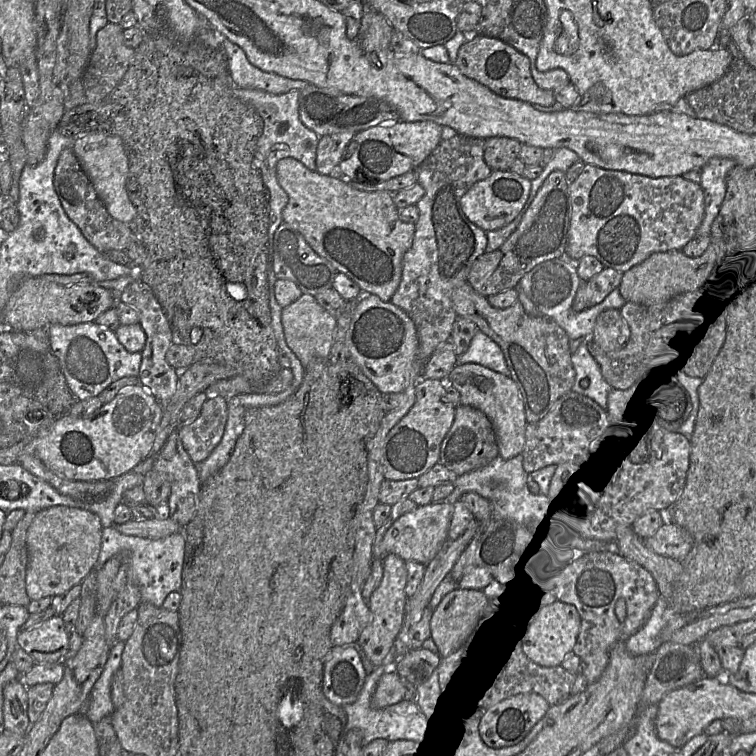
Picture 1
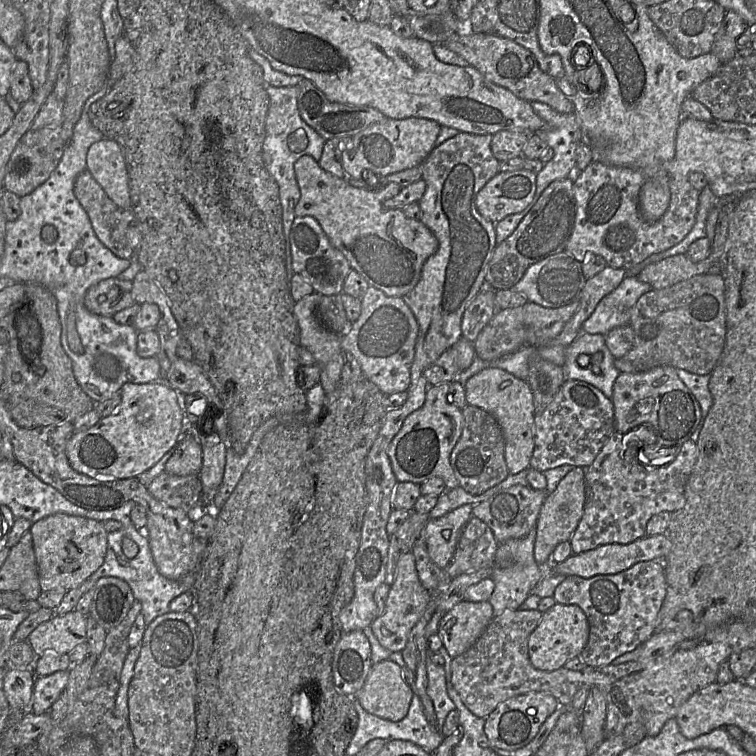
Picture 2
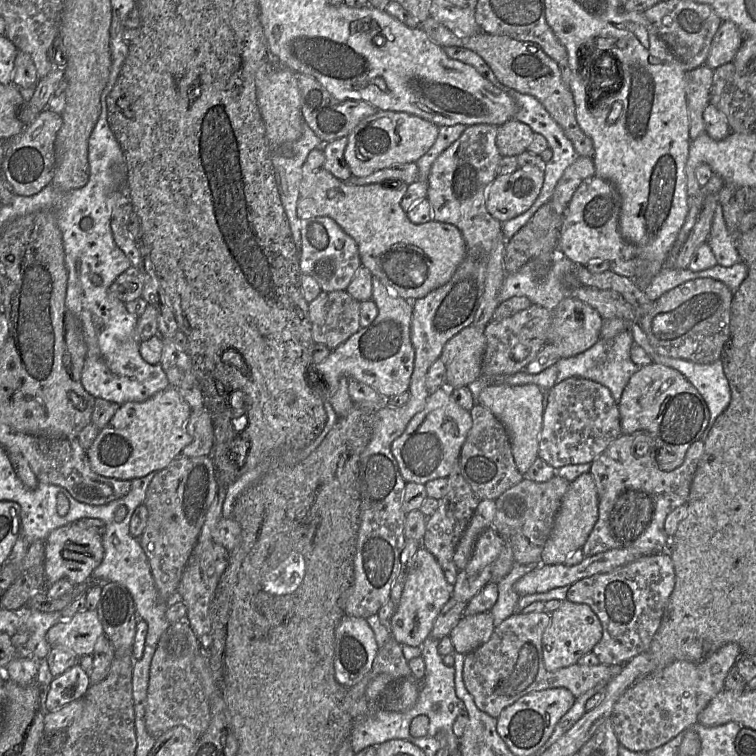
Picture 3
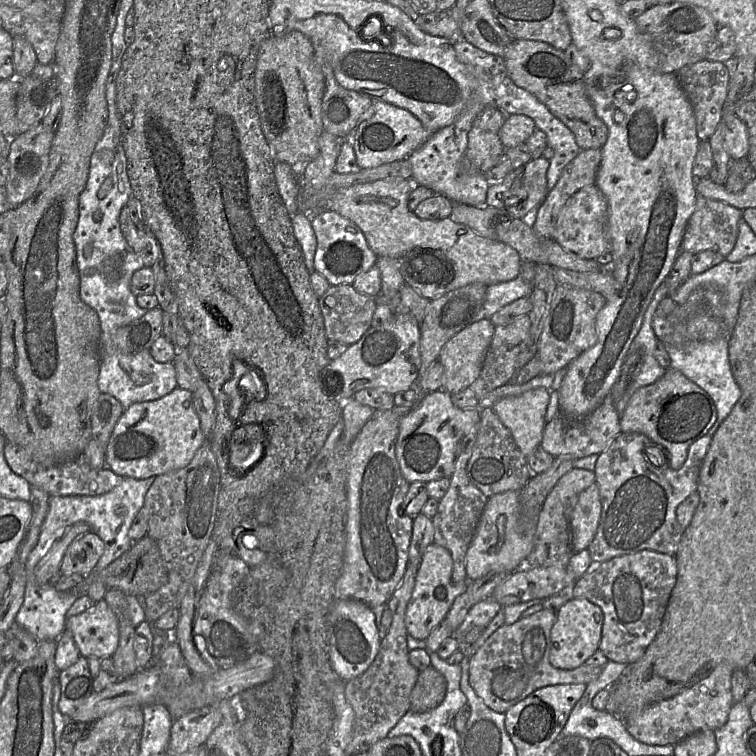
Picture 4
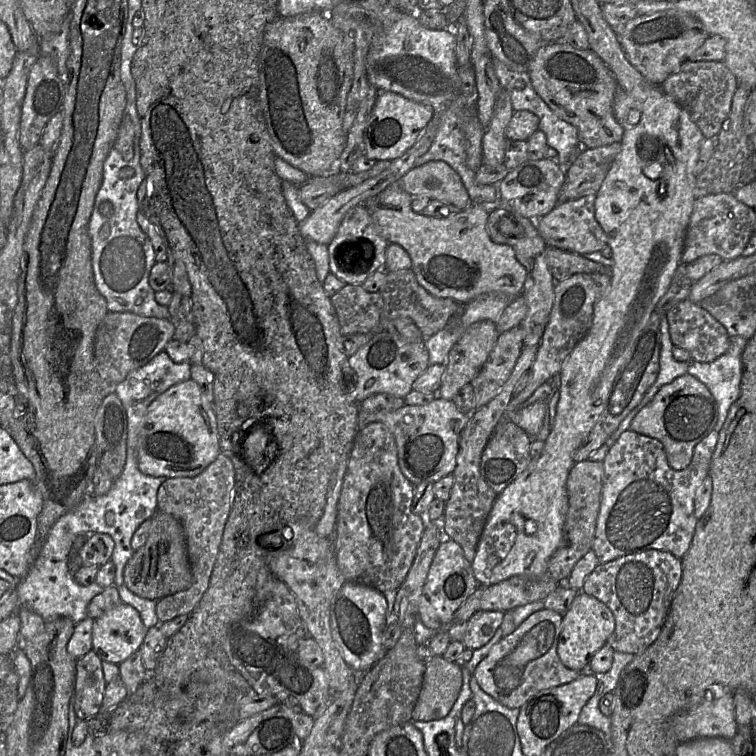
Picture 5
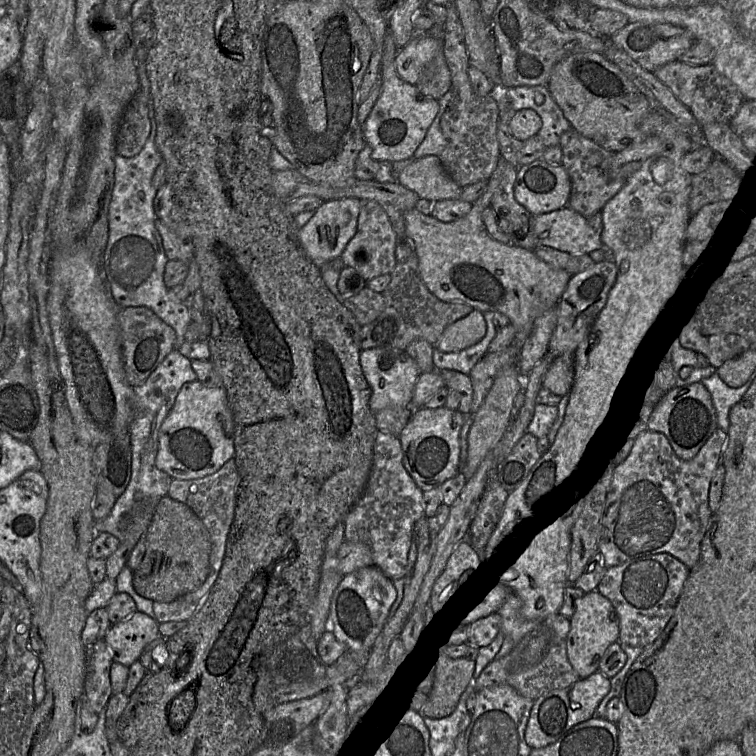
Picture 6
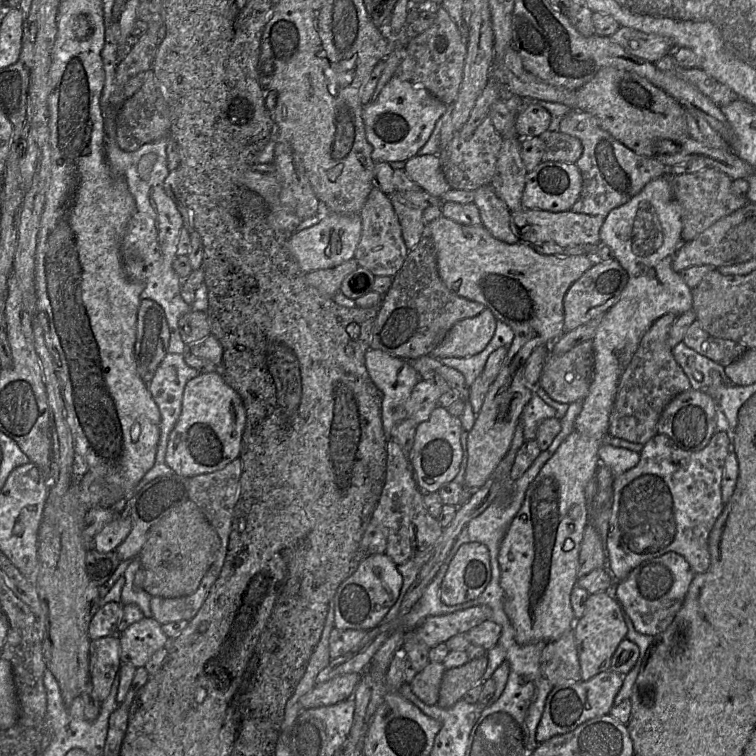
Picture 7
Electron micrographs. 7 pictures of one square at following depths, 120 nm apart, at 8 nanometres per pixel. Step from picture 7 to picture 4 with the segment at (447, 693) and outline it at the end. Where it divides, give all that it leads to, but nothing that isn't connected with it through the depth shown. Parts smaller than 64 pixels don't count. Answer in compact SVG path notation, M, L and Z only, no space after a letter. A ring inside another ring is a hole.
M431 665L422 671L411 692L411 710L427 712L438 707L445 698L447 682L443 674Z

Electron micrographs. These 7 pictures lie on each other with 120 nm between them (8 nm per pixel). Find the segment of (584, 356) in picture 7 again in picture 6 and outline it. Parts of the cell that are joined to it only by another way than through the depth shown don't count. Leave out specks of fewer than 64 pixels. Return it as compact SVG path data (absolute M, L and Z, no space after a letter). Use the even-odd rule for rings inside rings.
M563 354L555 358L542 382L545 388L558 396L567 396L574 381L574 354Z

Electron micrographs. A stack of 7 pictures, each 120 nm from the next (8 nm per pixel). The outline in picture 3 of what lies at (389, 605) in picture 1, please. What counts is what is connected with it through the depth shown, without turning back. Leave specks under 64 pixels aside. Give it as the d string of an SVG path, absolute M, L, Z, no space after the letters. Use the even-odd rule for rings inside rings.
M420 546L414 558L414 566L408 570L403 592L389 621L391 636L401 645L419 647L431 635L435 619L452 597L454 586L447 582L436 558Z

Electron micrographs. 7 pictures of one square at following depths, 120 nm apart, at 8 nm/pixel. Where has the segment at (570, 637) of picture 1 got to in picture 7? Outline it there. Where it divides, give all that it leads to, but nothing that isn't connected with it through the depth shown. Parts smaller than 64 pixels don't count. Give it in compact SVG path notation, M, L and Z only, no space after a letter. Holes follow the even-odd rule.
M597 592L589 595L584 613L574 624L574 639L578 654L581 682L590 680L597 674L611 671L611 658L620 644L626 639L627 626L624 611L611 592Z

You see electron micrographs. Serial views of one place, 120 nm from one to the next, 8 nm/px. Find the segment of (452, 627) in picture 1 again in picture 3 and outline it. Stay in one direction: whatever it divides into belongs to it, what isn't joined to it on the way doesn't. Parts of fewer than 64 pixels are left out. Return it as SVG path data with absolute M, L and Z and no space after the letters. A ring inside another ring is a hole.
M491 612L463 615L449 634L454 650L468 654L486 642L495 628Z

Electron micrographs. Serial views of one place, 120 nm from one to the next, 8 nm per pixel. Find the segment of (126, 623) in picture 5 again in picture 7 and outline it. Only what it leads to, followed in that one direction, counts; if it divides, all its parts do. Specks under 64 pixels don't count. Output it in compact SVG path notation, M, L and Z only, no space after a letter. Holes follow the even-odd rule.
M144 617L118 633L120 641L120 661L134 667L144 667L151 656L159 649L167 647L170 639L162 630L162 625L153 617Z

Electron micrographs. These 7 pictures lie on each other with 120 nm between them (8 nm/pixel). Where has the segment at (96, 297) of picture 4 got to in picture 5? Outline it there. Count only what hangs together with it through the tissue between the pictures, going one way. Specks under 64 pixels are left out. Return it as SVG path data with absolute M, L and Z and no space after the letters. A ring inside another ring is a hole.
M114 145L104 162L103 181L88 226L92 239L91 260L94 281L98 291L106 299L108 312L131 312L143 317L170 319L168 308L156 302L156 292L149 284L151 269L157 262L153 244L137 222L140 208L137 192L145 179L146 175L140 164L140 148L134 151L133 158L125 160Z

